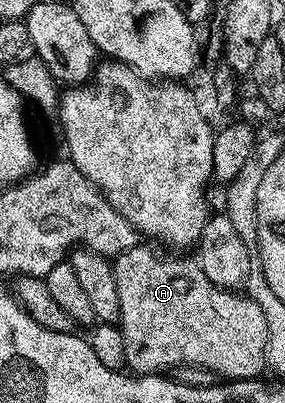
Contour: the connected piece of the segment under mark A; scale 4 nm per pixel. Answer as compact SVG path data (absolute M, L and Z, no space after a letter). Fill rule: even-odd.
M138 246L119 254L112 261L115 286L119 286L119 327L125 339L128 371L133 374L161 374L181 364L195 364L209 368L221 378L247 380L260 377L267 368L268 350L268 324L260 306L248 294L215 286L215 282L203 274L196 259L189 257L188 260L185 254L157 251L161 252Z

